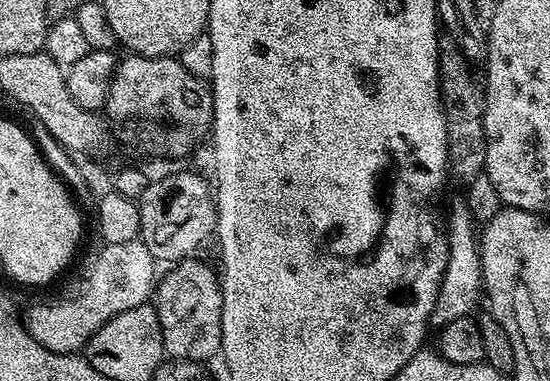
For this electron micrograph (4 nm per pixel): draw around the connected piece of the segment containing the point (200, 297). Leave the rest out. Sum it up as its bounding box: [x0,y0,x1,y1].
[155,257,223,364]

